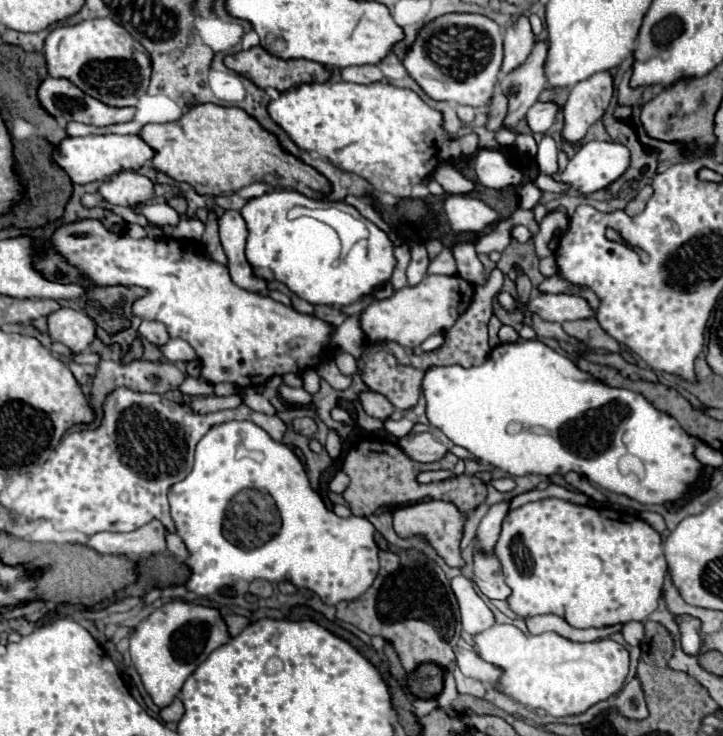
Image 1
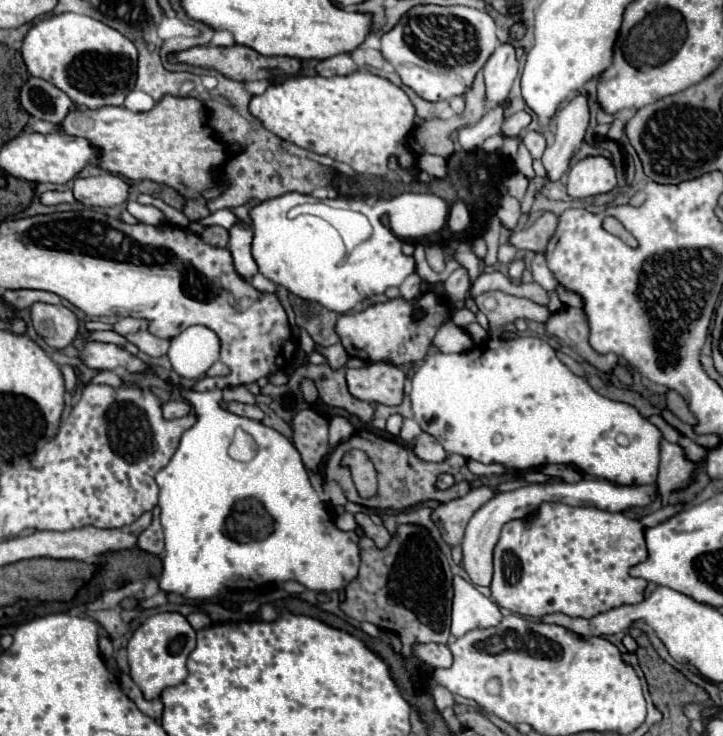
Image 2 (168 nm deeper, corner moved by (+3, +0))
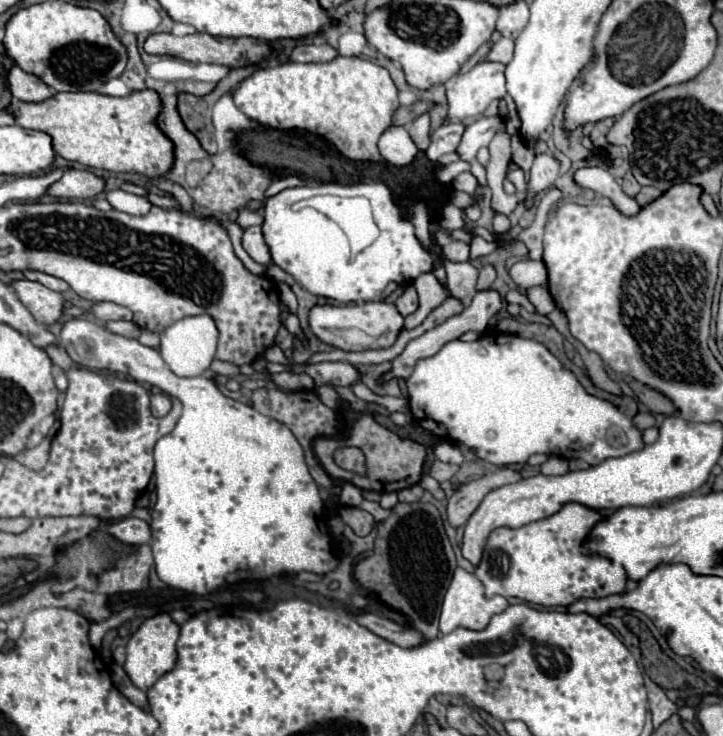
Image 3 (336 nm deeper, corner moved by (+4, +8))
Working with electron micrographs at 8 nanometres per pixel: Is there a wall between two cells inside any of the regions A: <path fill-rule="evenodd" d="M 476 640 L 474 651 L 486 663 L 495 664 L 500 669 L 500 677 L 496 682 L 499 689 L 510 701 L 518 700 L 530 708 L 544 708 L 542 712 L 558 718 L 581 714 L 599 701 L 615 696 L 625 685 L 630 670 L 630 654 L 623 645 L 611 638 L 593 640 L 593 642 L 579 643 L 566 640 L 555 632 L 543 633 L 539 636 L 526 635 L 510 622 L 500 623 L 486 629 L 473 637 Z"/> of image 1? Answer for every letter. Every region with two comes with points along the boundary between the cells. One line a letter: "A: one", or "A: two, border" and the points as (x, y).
A: one

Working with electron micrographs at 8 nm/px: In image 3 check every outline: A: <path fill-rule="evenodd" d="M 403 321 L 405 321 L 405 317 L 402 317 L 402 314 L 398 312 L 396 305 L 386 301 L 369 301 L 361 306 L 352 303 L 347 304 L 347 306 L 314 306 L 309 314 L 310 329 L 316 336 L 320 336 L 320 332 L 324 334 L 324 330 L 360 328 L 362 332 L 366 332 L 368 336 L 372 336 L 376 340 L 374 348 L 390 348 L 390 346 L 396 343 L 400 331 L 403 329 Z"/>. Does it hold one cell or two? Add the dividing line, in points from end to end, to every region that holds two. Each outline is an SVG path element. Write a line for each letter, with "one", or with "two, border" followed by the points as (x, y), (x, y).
A: one

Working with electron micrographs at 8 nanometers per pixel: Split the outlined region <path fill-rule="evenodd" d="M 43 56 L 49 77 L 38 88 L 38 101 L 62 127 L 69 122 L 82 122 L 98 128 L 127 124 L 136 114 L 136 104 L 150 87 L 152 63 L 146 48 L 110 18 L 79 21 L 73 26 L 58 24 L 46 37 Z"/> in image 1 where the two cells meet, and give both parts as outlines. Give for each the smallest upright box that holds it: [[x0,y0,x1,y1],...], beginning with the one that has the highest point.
[[43,18,152,107],[38,77,136,128]]

